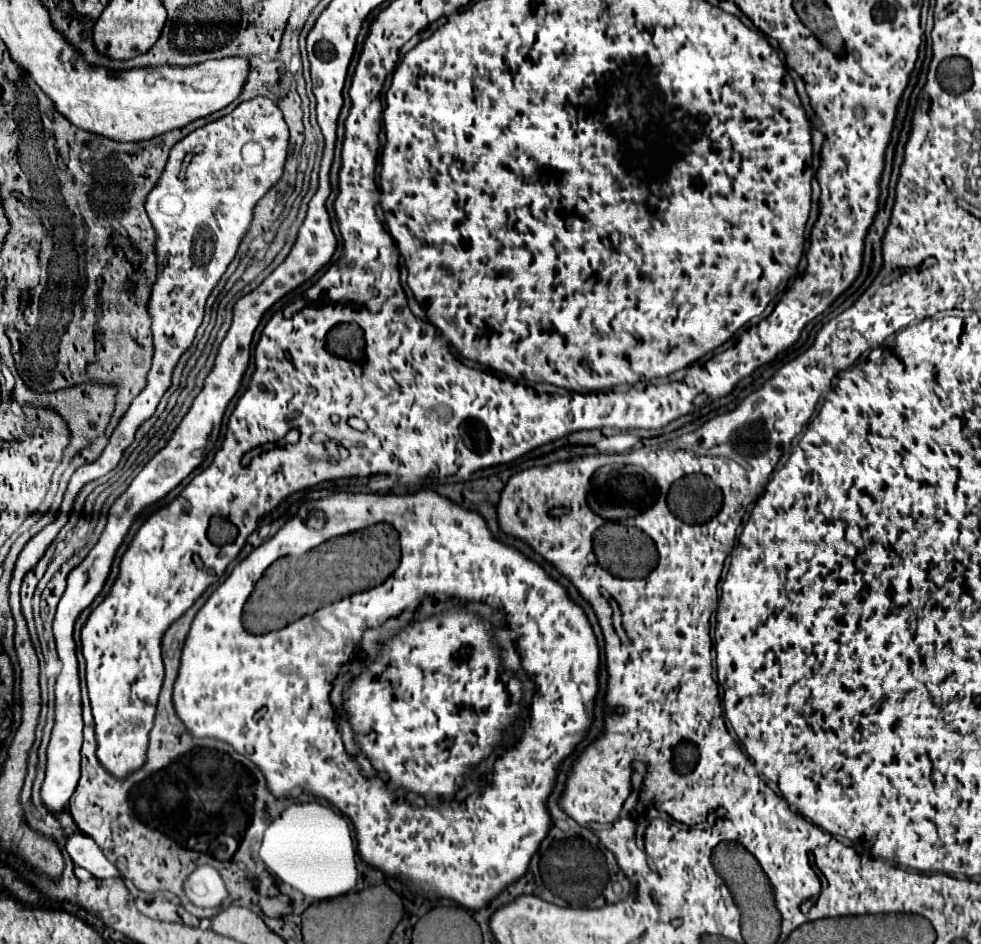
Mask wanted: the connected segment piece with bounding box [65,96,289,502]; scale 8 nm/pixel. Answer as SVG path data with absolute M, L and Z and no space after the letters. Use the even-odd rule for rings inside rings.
M259 96L241 102L235 112L191 132L171 148L163 176L145 202L145 210L157 232L157 254L167 256L167 264L159 272L149 300L155 344L149 382L113 430L101 458L75 470L65 492L67 502L75 502L75 496L87 482L105 476L119 464L123 450L133 442L137 428L151 418L161 396L169 390L173 370L181 354L193 344L195 332L203 322L205 300L235 258L253 220L255 204L283 174L287 146L289 128L281 110L269 98ZM245 142L259 142L263 146L265 158L259 166L243 164L241 148Z

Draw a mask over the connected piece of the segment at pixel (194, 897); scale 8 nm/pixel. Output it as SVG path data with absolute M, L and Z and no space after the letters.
M199 866L199 874L191 874L183 890L195 906L203 908L215 908L227 896L221 876L211 876L211 866Z

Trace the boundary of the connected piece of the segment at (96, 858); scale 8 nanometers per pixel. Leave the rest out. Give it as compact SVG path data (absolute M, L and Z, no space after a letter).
M65 834L65 850L69 852L71 860L89 870L97 878L111 878L119 876L119 870L103 856L101 848L85 834Z

